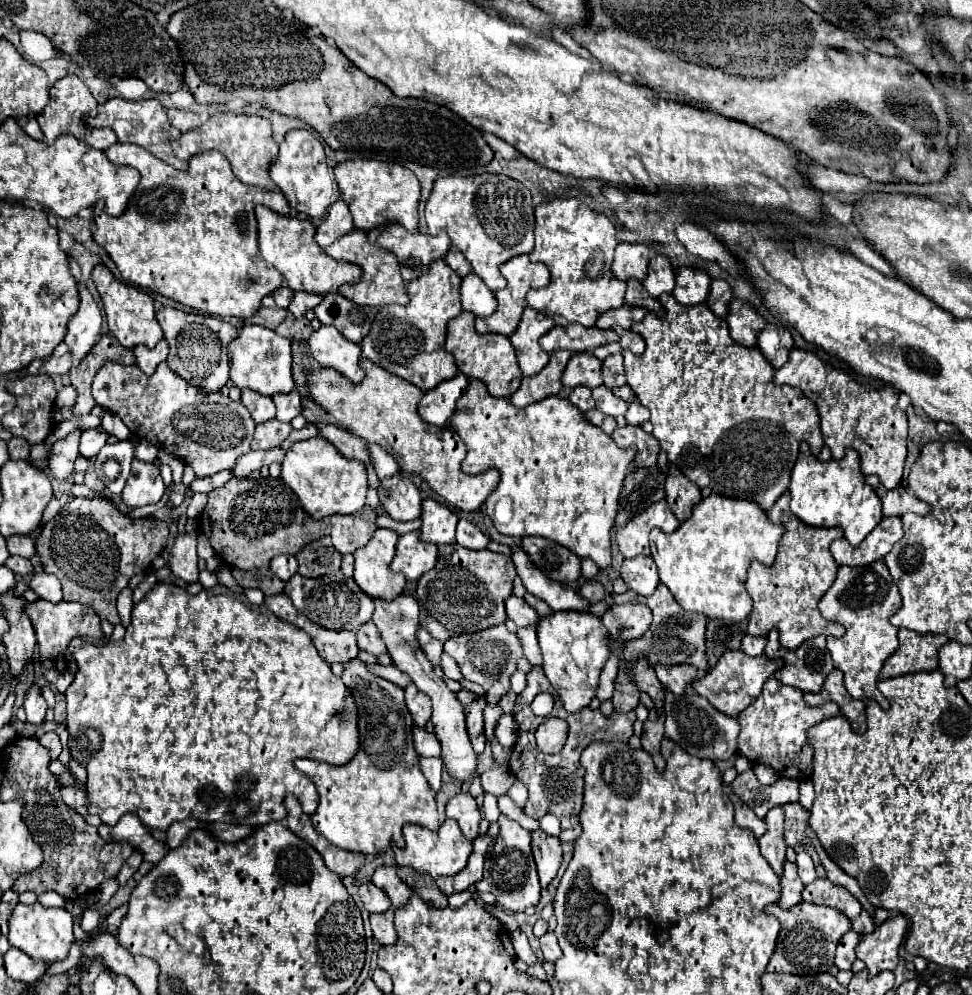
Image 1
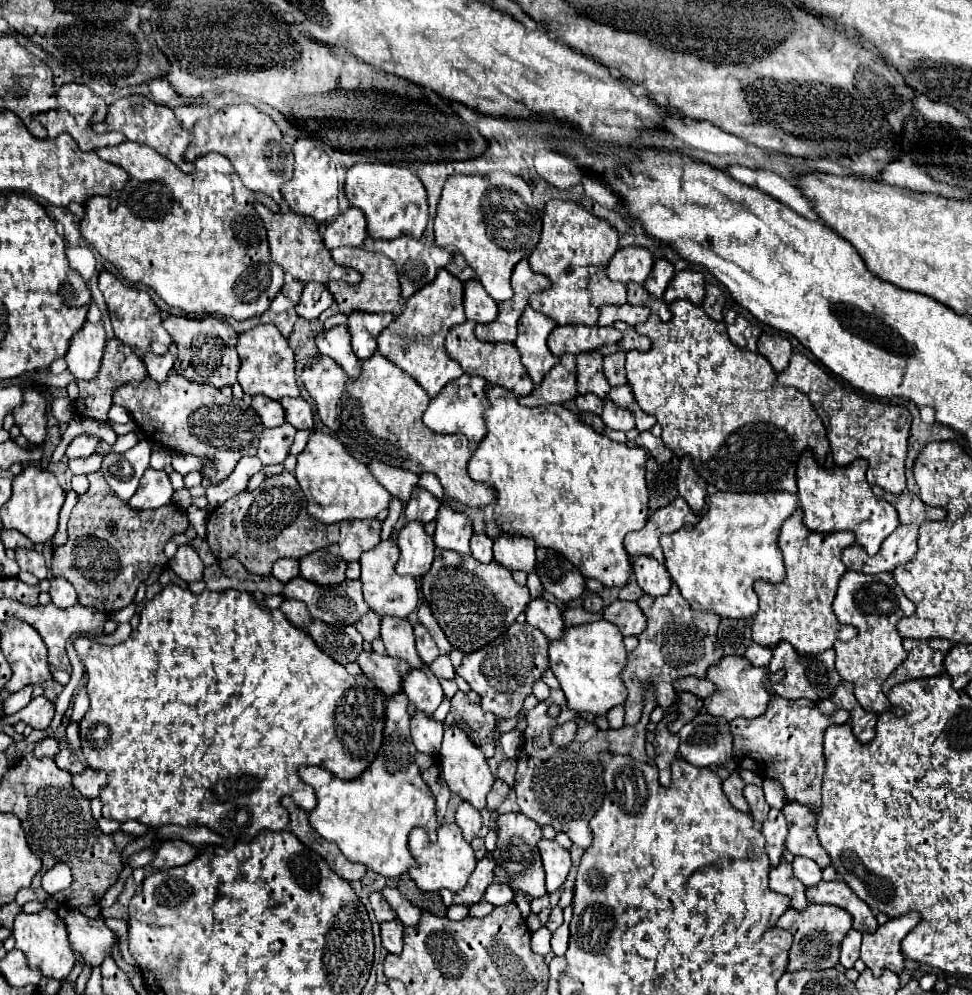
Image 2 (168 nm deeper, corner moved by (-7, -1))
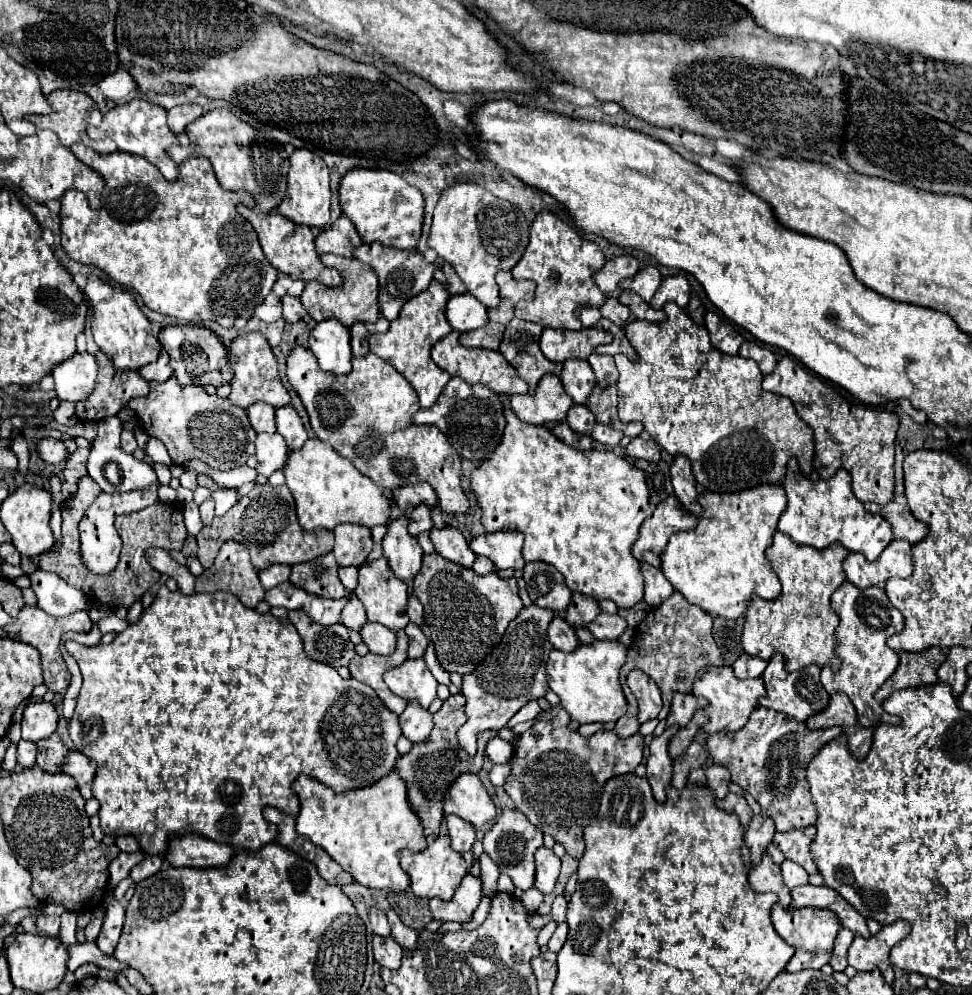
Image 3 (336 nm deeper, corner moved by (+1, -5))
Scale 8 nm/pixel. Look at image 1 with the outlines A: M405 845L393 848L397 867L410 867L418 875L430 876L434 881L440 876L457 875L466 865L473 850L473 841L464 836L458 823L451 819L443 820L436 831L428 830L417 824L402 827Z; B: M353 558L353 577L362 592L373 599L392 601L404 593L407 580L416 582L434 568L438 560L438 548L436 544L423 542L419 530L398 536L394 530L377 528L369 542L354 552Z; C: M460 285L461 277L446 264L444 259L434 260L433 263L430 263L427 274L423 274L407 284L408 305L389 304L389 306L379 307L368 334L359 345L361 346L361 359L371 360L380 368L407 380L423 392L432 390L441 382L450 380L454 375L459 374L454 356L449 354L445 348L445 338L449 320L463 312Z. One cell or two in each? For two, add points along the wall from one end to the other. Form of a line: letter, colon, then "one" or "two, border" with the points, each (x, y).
A: one
B: two, border (399, 536), (394, 546), (394, 555), (389, 567), (393, 571), (401, 573), (407, 579)
C: one

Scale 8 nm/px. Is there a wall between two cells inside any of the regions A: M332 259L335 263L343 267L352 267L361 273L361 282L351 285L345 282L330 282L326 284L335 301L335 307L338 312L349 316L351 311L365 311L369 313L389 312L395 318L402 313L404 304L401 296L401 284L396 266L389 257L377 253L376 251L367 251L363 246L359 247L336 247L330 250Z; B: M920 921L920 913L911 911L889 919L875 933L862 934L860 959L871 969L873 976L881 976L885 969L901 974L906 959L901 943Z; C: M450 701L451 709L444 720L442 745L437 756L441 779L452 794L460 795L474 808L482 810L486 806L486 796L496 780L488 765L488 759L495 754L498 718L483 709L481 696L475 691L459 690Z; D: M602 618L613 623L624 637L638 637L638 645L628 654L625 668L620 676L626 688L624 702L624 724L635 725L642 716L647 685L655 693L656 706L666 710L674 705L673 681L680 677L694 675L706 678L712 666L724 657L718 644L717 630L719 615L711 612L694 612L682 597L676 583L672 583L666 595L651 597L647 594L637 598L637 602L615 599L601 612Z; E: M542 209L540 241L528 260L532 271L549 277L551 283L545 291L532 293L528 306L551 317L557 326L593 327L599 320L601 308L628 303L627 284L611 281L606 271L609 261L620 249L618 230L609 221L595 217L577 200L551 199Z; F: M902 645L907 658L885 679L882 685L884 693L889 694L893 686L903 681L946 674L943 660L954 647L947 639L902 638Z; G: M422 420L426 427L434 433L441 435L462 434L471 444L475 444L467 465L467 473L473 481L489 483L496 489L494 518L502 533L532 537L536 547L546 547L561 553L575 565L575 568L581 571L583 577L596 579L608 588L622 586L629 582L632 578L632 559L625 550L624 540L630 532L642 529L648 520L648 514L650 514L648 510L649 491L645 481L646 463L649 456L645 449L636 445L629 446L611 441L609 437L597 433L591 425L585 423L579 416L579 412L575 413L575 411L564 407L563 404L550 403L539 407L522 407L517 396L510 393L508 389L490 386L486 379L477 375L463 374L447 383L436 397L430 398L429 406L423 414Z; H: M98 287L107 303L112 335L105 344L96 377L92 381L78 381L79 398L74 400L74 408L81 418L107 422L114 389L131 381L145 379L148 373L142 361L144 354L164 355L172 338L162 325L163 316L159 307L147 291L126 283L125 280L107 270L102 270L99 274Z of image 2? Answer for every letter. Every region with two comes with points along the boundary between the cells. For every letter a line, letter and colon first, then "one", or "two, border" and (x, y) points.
A: one
B: one
C: two, border (444, 726), (452, 723), (457, 724), (487, 759)
D: two, border (636, 602), (646, 616), (646, 625), (638, 636)
E: one
F: one
G: two, border (488, 384), (484, 395), (489, 405), (482, 415), (485, 423), (485, 433), (474, 443)
H: two, border (112, 335), (126, 344), (141, 358)

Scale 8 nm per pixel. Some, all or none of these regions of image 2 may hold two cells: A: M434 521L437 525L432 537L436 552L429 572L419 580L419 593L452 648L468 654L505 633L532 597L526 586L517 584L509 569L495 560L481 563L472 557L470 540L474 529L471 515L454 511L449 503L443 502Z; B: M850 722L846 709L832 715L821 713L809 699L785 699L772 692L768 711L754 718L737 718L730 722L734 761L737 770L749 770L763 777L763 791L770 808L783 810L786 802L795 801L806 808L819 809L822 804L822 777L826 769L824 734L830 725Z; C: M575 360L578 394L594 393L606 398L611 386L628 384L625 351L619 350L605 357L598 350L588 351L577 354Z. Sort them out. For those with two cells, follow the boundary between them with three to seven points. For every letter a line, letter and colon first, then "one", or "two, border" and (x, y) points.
A: two, border (436, 548), (446, 548), (464, 556), (471, 556)
B: two, border (764, 778), (774, 777), (780, 783), (786, 801)
C: two, border (603, 357), (602, 370), (604, 377), (612, 385)

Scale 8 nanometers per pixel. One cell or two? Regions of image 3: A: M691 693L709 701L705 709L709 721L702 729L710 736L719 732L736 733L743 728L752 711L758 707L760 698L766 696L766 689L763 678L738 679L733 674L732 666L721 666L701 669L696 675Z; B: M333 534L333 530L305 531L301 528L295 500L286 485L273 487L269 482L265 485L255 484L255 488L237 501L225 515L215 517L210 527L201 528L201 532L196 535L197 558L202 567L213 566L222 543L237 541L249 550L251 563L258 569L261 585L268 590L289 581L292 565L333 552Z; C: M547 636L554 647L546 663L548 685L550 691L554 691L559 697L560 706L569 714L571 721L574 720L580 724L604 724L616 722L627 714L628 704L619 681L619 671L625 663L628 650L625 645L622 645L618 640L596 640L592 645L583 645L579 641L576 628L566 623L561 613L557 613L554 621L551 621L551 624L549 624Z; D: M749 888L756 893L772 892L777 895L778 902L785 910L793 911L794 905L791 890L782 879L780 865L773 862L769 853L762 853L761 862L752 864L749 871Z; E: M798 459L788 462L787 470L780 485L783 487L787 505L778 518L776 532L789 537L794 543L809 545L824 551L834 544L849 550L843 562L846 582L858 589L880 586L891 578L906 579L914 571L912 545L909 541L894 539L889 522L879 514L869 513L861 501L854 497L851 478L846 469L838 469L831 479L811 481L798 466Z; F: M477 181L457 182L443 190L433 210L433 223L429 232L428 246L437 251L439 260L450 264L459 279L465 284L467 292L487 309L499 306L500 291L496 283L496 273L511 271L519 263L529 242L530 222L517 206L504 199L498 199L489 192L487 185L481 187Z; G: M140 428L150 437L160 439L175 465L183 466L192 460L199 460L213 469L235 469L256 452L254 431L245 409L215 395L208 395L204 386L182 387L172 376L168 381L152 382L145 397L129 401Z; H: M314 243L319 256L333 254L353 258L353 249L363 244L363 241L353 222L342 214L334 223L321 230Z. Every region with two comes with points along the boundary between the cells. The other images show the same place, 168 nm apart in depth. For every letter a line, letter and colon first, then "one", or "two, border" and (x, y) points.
A: one
B: two, border (290, 566), (283, 563), (274, 563), (258, 570)
C: two, border (582, 644), (571, 651), (554, 648)
D: one
E: two, border (894, 539), (874, 560), (868, 560), (861, 553), (850, 552)
F: one
G: one
H: one

